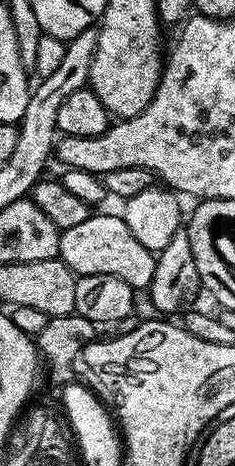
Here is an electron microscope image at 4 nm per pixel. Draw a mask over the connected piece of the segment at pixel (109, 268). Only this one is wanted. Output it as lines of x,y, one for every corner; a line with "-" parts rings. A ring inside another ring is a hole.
95,212
77,227
61,230
58,257
78,277
84,275
116,275
135,291
149,290
152,275
156,275
157,256
132,231
120,215

